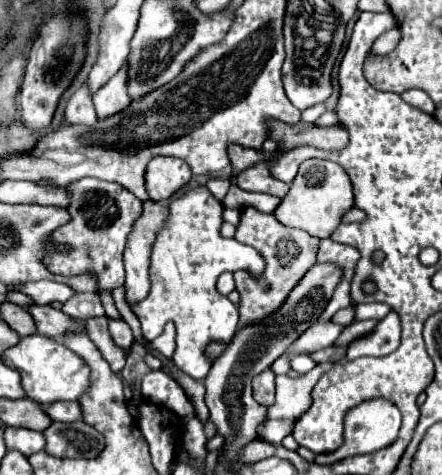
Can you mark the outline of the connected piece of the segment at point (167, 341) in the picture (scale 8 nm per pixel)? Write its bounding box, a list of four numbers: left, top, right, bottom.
[151,323,175,357]

